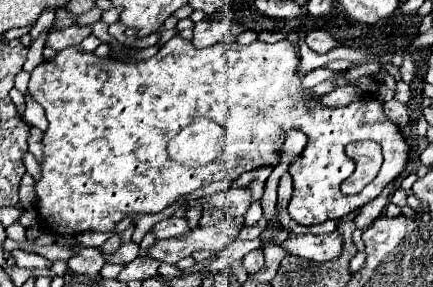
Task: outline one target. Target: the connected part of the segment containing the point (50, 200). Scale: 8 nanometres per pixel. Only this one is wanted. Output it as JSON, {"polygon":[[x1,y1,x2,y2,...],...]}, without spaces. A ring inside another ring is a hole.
{"polygon":[[179,34,173,36,167,44,163,44,159,48,159,52,149,58,149,60,141,60,141,62,121,62,121,60,113,60,111,56,107,58,99,58,95,56,93,52,81,52,79,46,71,46,71,48,65,48,61,52,57,52,57,56,49,62,43,62,39,64,33,72,31,72,31,80,29,80,29,92,33,96,35,102,39,102,47,114,47,120,49,120,49,128,45,132,45,138,43,138,43,144,45,144,45,160,41,164,41,170,43,170,43,178,35,184,35,190,37,190,37,196,39,196,39,216,41,216,41,222,45,224,45,228,49,232,55,232,55,234,61,234,61,236,75,236,79,232,85,232,85,230,95,230,95,232,111,232,125,216,129,214,157,214,161,212,163,208,171,206,177,198,185,196,185,194,191,194,195,192,197,188,203,188,207,184,211,184,211,172,213,172,213,182,235,182,243,172,247,170,255,170,255,168,263,168,263,166,277,166,281,162,281,152,283,152,283,142,285,142,285,132,287,130,299,130,305,132,308,136,308,143,303,152,297,160,293,160,289,164,289,174,293,178,293,184,295,184,295,194,293,194,293,200,289,202,289,216,297,222,297,224,303,224,303,226,313,226,313,224,321,224,325,220,333,220,333,218,341,218,349,212,355,212,357,208,365,206,367,202,375,200,381,190,391,182,395,180,409,164,409,144,405,142,405,138,401,136,401,130,385,116,383,112,383,104,379,100,357,100,357,102,351,102,343,108,327,108,319,102,319,96,309,96,309,88,301,88,301,78,297,76,297,64,299,64,299,50,295,48,295,44,291,44,289,40,281,40,277,44,265,44,265,42,253,42,249,46,241,46,241,44,225,44,225,42,219,42,219,44,213,44,209,48,195,48,189,40,183,40],[197,118,211,118,211,120,217,120,219,126,225,130,225,148,221,152,221,158,215,160,213,164,207,164,207,166,199,166,199,168,183,168,179,164,175,164,169,154,167,154,167,144,171,138,175,138,185,126,193,124],[353,140,373,140,381,146,383,150,383,166,381,166,381,172,377,174,377,178,367,184,359,194,355,196,345,196,341,194,339,190,339,184,349,178,353,174,353,160,347,158,345,154,345,146]]}

